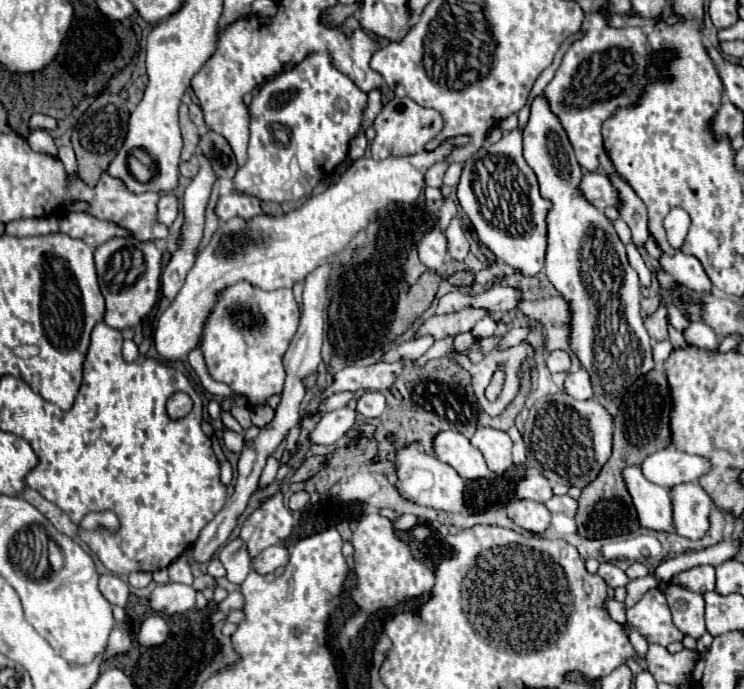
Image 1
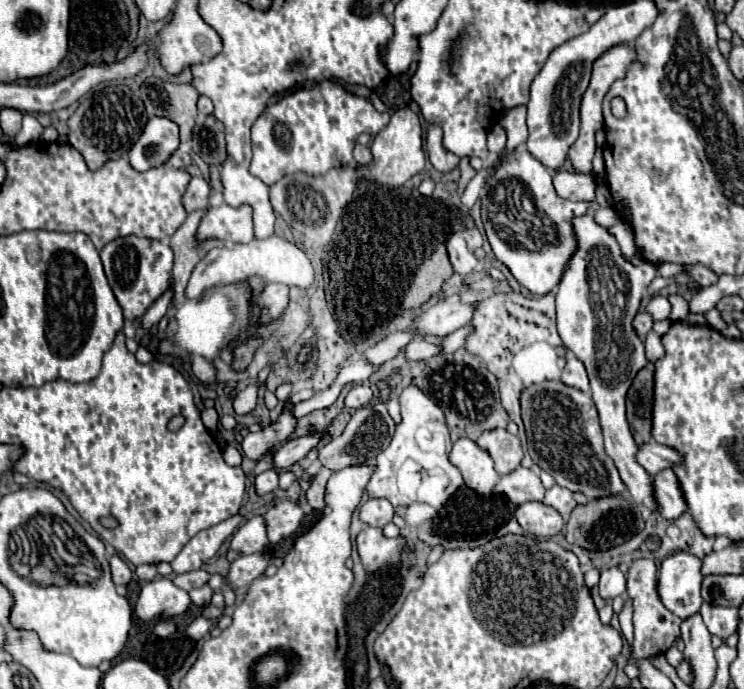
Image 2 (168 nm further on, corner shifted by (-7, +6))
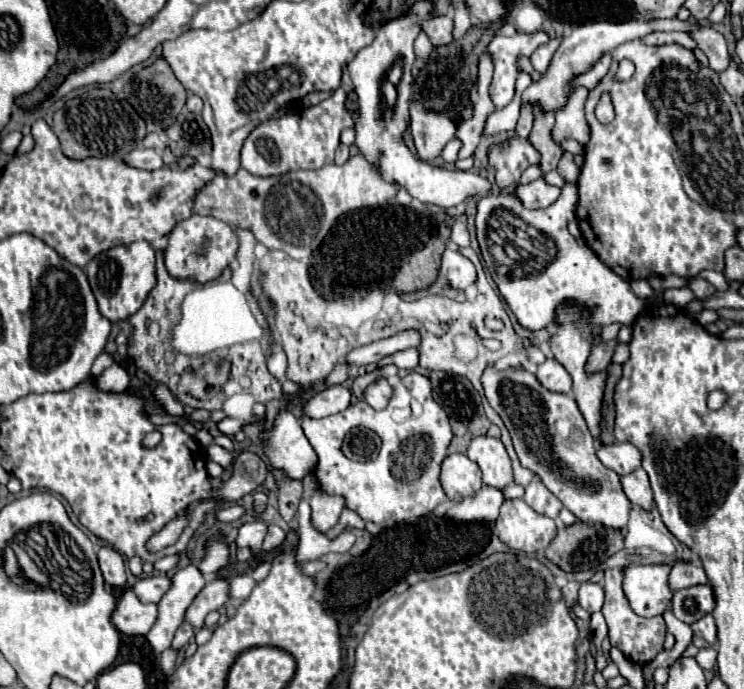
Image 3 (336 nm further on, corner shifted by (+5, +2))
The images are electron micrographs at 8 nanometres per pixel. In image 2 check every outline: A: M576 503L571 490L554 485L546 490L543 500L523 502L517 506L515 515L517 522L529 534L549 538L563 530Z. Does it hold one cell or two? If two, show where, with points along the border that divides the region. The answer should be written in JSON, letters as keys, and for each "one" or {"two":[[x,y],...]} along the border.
{"A":{"two":[[540,501],[551,506],[565,522]]}}

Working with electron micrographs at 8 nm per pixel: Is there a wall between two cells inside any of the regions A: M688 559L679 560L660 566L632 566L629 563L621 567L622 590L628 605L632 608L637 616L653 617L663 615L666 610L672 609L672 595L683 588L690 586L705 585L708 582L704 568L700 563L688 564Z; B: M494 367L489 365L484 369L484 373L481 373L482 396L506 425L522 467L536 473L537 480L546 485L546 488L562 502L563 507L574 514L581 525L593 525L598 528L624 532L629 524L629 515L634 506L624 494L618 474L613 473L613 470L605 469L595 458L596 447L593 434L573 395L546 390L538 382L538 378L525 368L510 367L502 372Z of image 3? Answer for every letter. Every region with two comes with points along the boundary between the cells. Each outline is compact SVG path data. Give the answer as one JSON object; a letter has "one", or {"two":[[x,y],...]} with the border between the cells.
{"A":{"two":[[670,563],[667,585],[672,593]]},"B":"one"}

